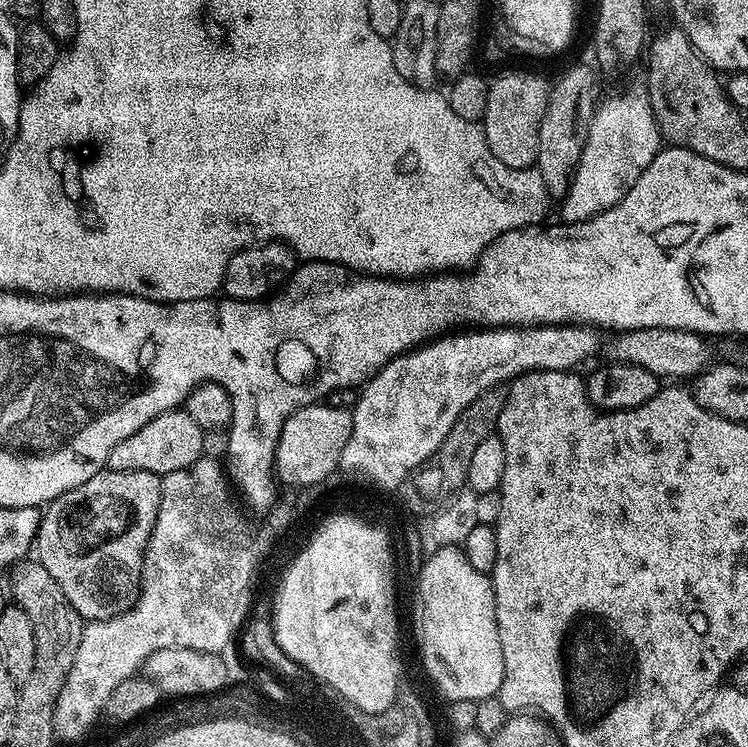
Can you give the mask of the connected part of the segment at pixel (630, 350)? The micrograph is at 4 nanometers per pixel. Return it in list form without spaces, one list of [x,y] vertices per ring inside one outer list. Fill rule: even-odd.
[[[639,328],[619,333],[615,339],[611,356],[615,363],[642,366],[642,370],[650,370],[650,374],[659,376],[664,382],[684,382],[684,379],[695,378],[714,360],[712,348],[708,345],[711,343],[699,332],[688,332],[685,328]]]

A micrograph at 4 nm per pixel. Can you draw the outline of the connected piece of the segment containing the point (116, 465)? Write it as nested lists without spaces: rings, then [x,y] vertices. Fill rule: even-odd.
[[[171,408],[166,414],[158,414],[158,418],[150,418],[142,430],[134,430],[130,438],[122,438],[114,450],[110,450],[107,467],[113,472],[149,472],[161,478],[169,476],[174,470],[186,470],[203,457],[202,440],[205,429],[190,418],[190,414],[180,408]]]

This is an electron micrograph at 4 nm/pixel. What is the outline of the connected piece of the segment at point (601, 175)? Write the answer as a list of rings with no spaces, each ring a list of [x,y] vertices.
[[[643,87],[628,88],[621,96],[608,96],[596,105],[596,112],[592,119],[587,121],[588,137],[584,139],[582,158],[576,167],[576,173],[572,176],[572,185],[566,195],[559,201],[559,219],[566,224],[580,224],[583,220],[594,218],[606,210],[610,210],[624,197],[642,178],[642,170],[654,162],[654,158],[660,153],[662,141],[660,131],[654,118],[654,110],[650,110],[650,98]]]

